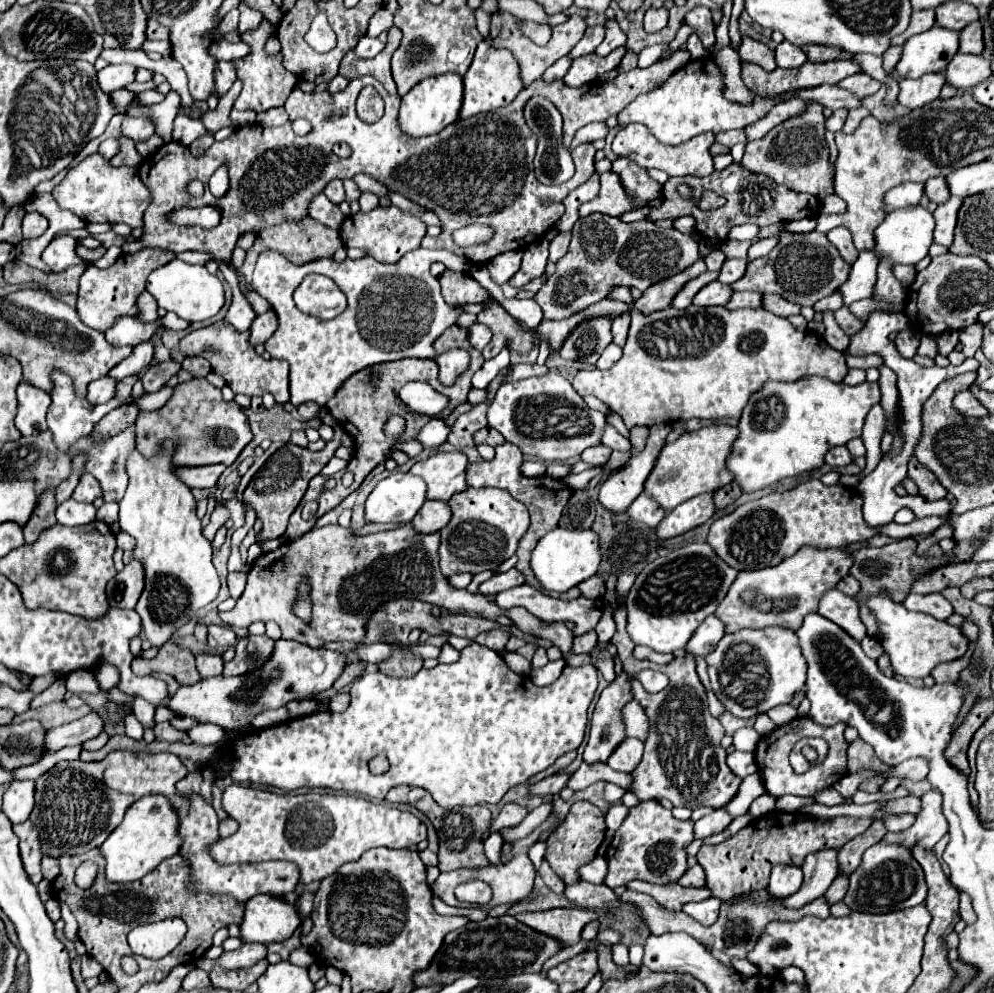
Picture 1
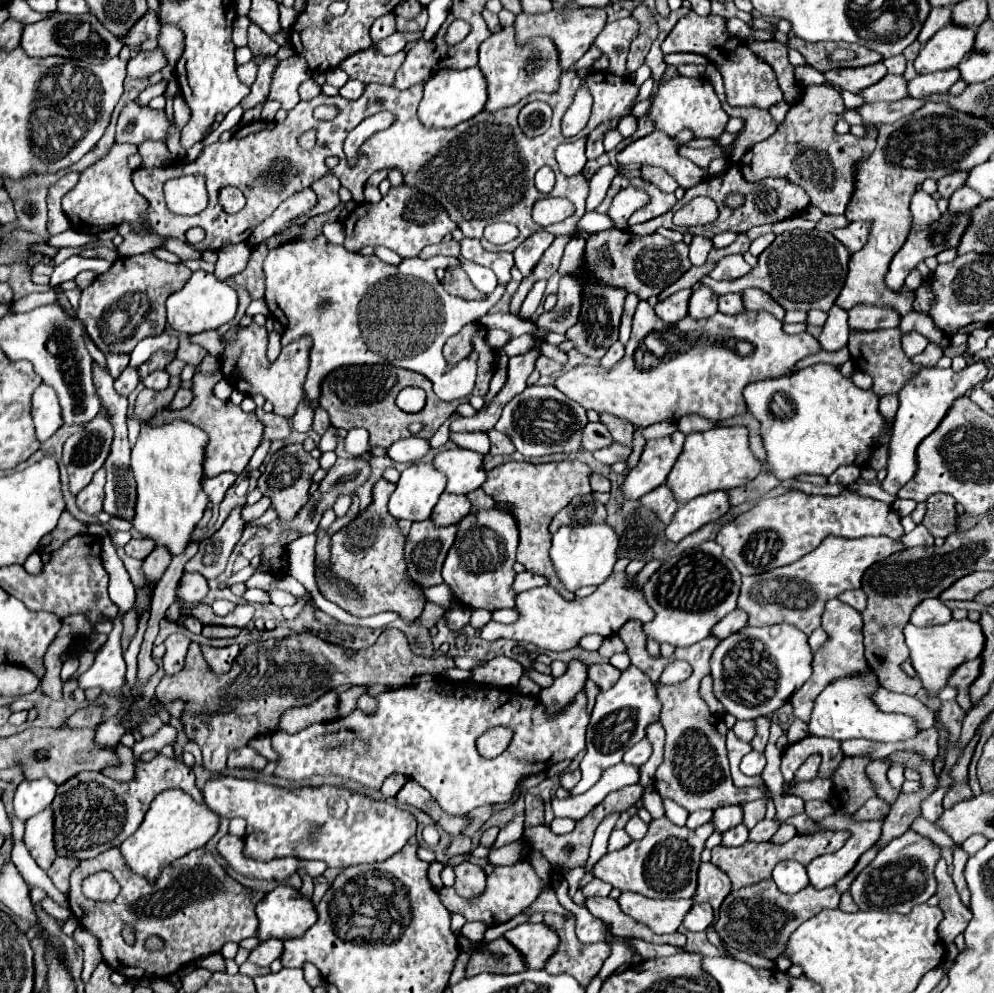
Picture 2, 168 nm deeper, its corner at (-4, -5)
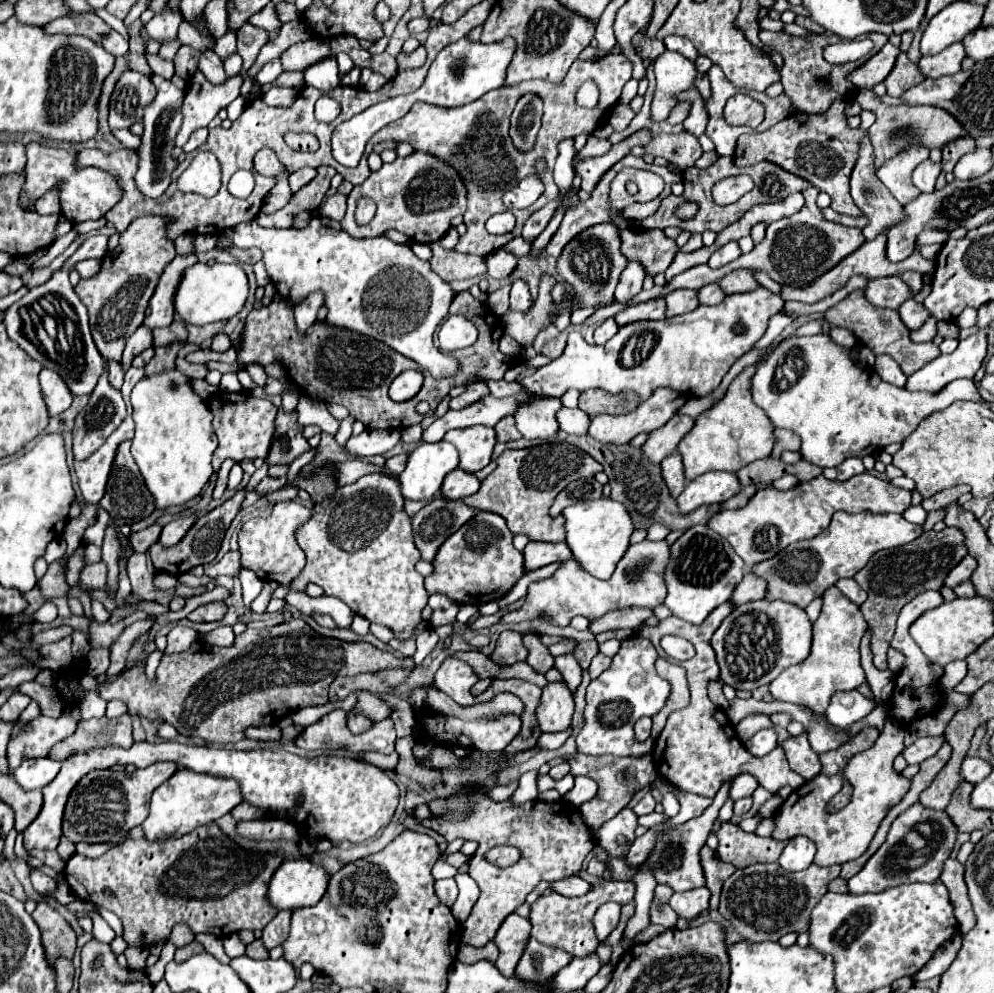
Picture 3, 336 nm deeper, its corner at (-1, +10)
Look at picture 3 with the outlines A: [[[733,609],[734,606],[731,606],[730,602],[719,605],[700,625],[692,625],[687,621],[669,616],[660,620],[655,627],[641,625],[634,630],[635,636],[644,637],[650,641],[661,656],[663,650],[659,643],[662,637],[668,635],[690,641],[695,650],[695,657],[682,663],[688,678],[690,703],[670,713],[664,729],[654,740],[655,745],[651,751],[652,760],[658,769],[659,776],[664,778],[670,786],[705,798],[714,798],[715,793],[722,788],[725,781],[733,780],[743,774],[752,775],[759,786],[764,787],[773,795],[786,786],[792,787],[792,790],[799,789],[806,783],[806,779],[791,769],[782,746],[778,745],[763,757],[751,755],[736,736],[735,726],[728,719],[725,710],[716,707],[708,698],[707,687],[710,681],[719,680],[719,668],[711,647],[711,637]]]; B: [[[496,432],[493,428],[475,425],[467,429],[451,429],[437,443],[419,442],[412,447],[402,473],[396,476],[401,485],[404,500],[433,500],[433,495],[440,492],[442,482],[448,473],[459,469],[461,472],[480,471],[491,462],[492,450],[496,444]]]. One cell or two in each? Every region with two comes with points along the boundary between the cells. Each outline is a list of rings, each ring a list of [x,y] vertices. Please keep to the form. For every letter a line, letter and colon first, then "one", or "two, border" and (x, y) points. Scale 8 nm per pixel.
A: one
B: two, border (443, 440), (449, 441), (457, 451), (457, 467)

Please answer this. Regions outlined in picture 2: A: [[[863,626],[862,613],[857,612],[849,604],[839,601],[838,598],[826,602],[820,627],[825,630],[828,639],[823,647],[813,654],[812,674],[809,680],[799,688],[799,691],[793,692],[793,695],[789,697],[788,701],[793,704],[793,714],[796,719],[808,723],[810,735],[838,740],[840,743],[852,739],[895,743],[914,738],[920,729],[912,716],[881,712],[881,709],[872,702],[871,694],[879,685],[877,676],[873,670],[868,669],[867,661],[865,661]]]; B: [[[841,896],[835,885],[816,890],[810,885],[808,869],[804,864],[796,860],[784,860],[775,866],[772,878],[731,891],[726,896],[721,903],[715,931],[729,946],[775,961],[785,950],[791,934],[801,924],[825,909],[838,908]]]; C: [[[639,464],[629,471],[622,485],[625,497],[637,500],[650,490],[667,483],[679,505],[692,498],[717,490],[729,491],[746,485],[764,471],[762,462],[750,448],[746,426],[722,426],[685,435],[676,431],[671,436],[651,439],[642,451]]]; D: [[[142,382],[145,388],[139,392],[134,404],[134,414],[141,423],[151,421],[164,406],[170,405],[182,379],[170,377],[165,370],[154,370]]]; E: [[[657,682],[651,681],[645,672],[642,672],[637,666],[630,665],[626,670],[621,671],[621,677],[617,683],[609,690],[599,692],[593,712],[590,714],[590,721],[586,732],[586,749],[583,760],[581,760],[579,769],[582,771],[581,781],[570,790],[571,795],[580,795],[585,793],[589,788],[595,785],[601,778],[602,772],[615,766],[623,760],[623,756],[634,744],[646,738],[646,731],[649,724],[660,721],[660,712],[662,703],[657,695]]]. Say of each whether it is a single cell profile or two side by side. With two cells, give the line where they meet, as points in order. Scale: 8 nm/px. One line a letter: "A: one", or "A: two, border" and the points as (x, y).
A: two, border (868, 669), (860, 676), (837, 678), (829, 683), (815, 698), (808, 723)
B: two, border (772, 878), (774, 883), (783, 892), (787, 893), (794, 893), (810, 885)
C: two, border (686, 435), (683, 447), (666, 477), (666, 482)
D: two, border (170, 377), (166, 386), (159, 391), (149, 387), (145, 388)
E: one

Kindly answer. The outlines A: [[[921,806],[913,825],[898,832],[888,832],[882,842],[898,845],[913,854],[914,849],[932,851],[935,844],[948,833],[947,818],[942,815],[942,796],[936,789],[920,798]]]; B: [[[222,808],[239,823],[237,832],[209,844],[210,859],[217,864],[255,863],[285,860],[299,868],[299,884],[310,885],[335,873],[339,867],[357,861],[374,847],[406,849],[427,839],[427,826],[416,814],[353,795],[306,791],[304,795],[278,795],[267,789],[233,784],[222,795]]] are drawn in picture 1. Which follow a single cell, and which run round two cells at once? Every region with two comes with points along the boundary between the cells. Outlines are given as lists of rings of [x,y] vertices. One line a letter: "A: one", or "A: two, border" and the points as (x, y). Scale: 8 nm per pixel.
A: one
B: one

